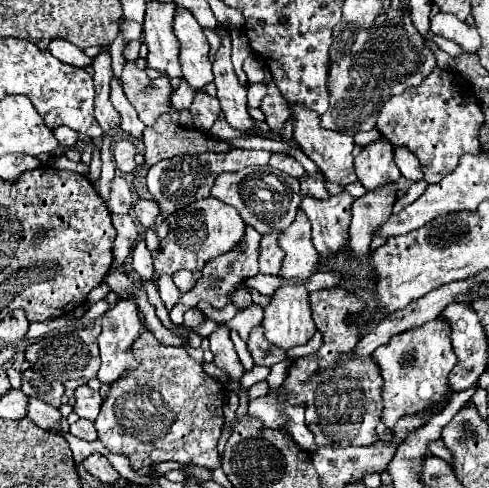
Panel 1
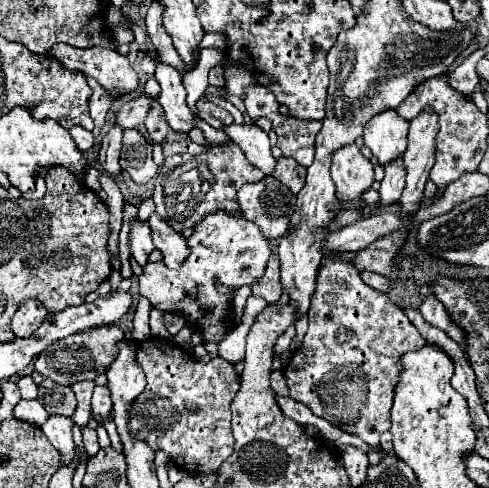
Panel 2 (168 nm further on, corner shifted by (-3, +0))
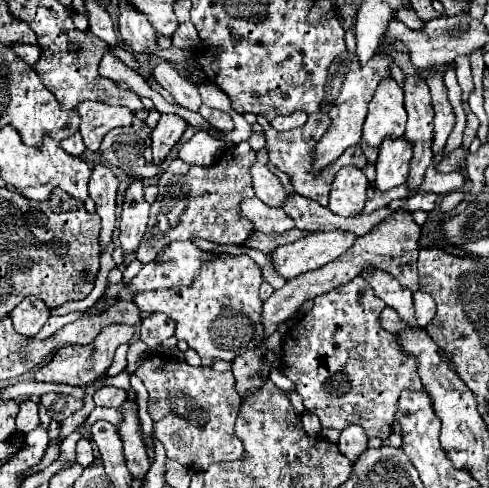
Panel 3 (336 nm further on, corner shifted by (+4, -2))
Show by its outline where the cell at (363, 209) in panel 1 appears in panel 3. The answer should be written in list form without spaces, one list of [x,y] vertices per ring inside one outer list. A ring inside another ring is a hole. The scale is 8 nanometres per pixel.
[[[386,136],[380,144],[380,154],[376,162],[376,188],[386,192],[400,186],[408,178],[412,158],[412,144],[400,136]]]

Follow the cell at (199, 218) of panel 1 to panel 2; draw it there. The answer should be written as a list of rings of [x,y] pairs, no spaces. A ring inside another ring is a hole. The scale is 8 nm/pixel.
[[[217,210],[193,226],[187,244],[191,252],[177,268],[169,268],[163,260],[149,262],[143,268],[143,276],[139,276],[139,294],[149,298],[159,310],[185,316],[185,320],[203,334],[203,342],[219,342],[231,330],[233,294],[219,294],[215,290],[215,278],[231,290],[259,280],[269,260],[269,242],[247,218]]]

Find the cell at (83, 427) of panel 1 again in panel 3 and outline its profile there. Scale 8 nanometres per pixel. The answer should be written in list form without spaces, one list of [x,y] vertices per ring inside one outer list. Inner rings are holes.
[[[78,440],[78,444],[76,444],[76,460],[78,460],[78,464],[80,466],[90,466],[92,462],[94,462],[94,456],[92,456],[92,446],[90,446],[90,442],[88,440]]]

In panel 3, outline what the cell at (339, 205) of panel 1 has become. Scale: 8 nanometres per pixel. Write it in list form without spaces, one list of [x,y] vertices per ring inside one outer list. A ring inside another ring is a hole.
[[[354,278],[350,284],[342,286],[340,292],[328,292],[314,298],[314,308],[304,314],[292,328],[292,340],[282,340],[280,370],[296,384],[296,392],[304,398],[308,412],[320,418],[324,428],[344,430],[350,424],[358,424],[366,430],[370,438],[386,440],[392,432],[394,414],[398,410],[398,398],[402,390],[422,390],[420,378],[416,376],[416,360],[412,356],[400,356],[400,344],[396,344],[396,334],[386,332],[378,316],[386,304],[374,296],[372,288],[364,278]]]

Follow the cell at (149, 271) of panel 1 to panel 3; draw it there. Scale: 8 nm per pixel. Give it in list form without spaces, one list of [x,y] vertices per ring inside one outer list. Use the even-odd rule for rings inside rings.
[[[132,180],[124,192],[120,216],[120,246],[124,252],[136,252],[140,238],[146,232],[150,204],[144,198],[142,180]]]

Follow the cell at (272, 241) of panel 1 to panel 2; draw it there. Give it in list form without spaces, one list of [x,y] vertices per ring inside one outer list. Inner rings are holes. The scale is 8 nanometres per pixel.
[[[271,248],[271,258],[267,264],[267,270],[263,274],[263,278],[259,278],[259,282],[255,282],[253,286],[253,296],[261,296],[267,300],[267,304],[275,304],[281,298],[281,290],[279,290],[279,256],[277,250]]]

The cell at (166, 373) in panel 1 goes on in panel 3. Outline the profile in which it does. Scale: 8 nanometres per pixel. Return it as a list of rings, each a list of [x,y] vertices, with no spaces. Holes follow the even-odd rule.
[[[150,354],[136,370],[136,376],[150,394],[148,412],[154,420],[154,434],[164,444],[168,458],[178,460],[194,472],[204,472],[214,462],[242,460],[244,444],[234,434],[242,398],[234,390],[232,372],[216,372],[204,366],[196,368],[164,354]]]

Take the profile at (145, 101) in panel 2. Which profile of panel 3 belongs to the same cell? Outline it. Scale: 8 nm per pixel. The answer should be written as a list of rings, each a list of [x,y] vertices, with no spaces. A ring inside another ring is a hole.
[[[82,102],[74,110],[80,116],[80,134],[84,146],[92,152],[98,152],[106,132],[110,132],[116,126],[130,126],[134,120],[130,108],[108,106],[104,102]]]

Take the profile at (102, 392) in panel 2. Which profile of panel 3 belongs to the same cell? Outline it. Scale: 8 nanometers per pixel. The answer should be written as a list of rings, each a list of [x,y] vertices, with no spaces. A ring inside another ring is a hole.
[[[104,386],[94,394],[96,406],[108,406],[108,408],[118,408],[126,400],[126,390],[114,388],[114,386]]]

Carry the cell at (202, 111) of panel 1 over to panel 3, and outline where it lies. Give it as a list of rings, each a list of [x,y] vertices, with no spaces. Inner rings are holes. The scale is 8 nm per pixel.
[[[202,106],[202,108],[200,108],[200,114],[202,114],[204,120],[208,120],[214,128],[218,128],[218,130],[224,132],[224,134],[226,134],[226,132],[232,132],[232,128],[234,128],[234,122],[232,122],[232,118],[230,118],[228,112]]]

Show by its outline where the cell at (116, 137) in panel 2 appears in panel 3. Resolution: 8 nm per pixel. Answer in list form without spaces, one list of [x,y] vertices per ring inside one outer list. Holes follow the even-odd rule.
[[[96,164],[92,170],[92,178],[88,184],[90,198],[96,204],[96,214],[102,218],[100,224],[100,252],[112,242],[112,232],[116,224],[116,190],[118,190],[118,180],[114,172],[106,164]]]

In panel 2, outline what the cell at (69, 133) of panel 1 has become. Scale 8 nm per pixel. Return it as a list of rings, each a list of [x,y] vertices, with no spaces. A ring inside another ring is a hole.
[[[73,126],[69,132],[71,132],[71,136],[73,136],[73,140],[75,140],[75,144],[77,144],[77,148],[79,148],[81,152],[85,152],[85,150],[89,150],[89,148],[93,146],[93,134],[87,132],[85,128]]]

